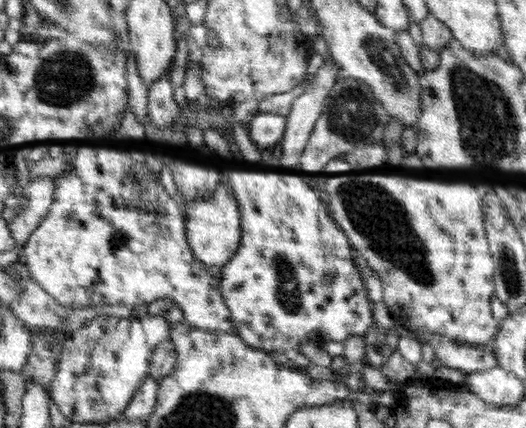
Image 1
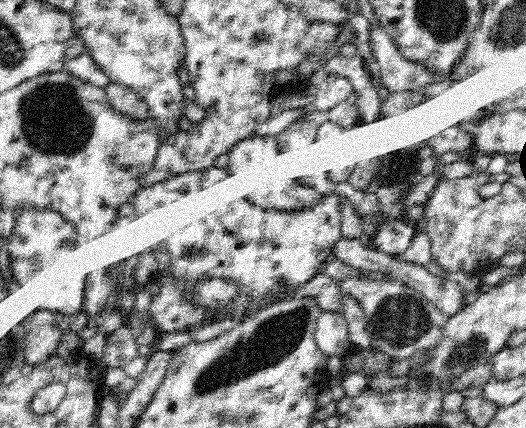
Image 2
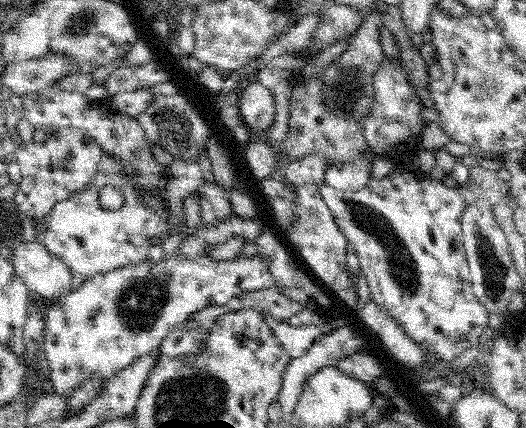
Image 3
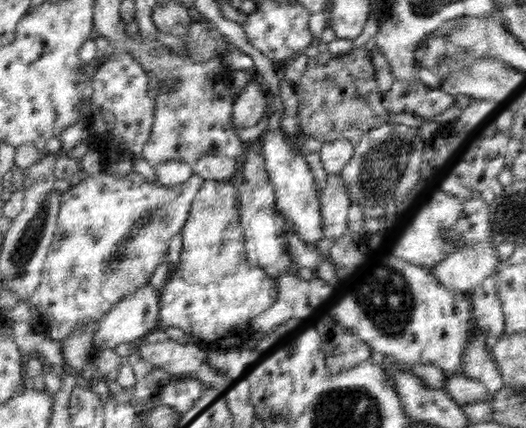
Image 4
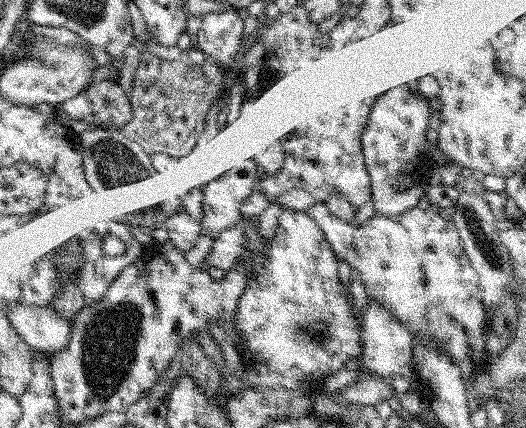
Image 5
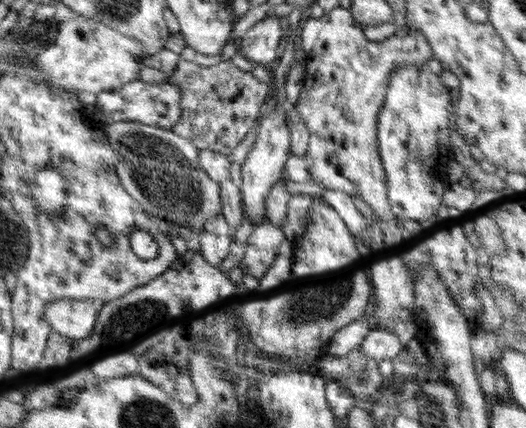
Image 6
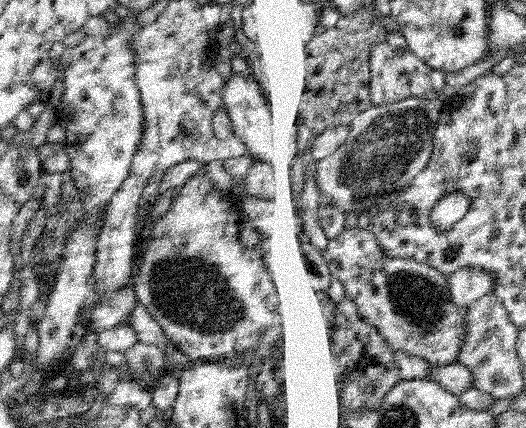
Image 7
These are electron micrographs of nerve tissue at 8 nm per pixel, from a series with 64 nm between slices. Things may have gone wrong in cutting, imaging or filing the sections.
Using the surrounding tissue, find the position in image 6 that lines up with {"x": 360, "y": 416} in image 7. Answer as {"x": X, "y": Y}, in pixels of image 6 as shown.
{"x": 187, "y": 418}

